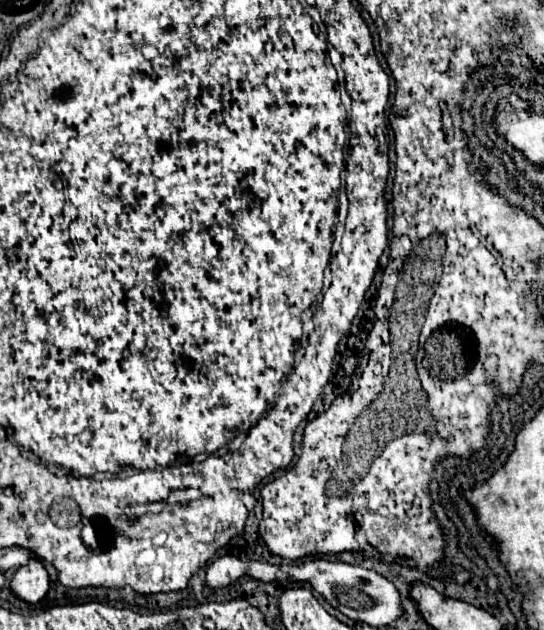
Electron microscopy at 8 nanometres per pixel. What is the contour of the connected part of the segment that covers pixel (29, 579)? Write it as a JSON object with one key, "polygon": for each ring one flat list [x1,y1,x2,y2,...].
{"polygon":[[31,559,27,565,19,567,9,583,11,591,15,597,27,601,27,603,37,603,45,597,49,589,49,575,41,561]]}

